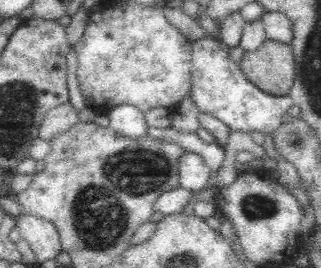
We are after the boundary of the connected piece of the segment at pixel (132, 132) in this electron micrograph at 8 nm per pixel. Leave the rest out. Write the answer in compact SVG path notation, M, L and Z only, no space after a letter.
M129 104L113 106L107 114L109 114L109 119L111 120L109 128L117 135L132 137L133 139L149 136L144 113L135 108L135 106Z

